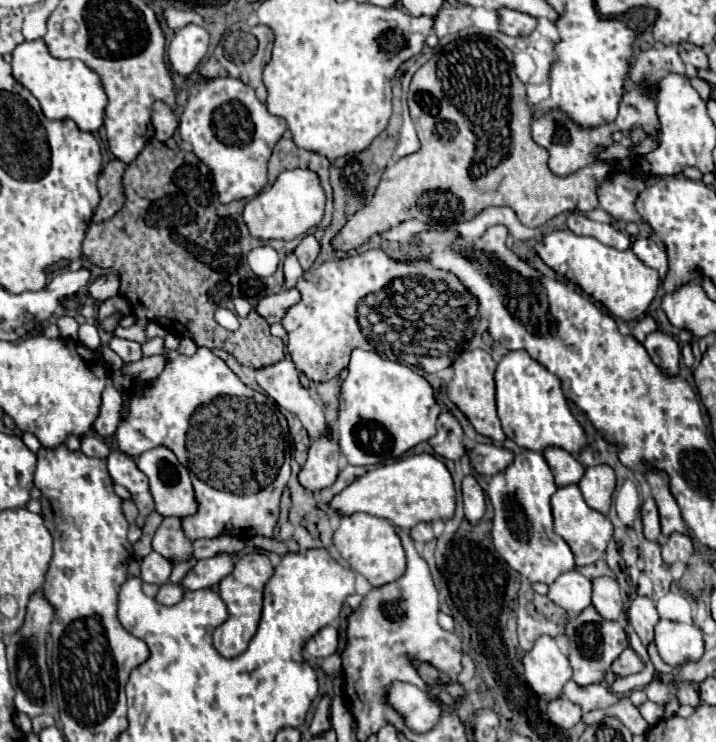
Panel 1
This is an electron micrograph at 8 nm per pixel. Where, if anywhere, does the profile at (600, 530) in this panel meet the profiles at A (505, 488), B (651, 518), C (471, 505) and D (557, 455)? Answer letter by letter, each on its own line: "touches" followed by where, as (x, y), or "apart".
A: touches (557, 533)
B: apart
C: apart
D: touches (568, 484)

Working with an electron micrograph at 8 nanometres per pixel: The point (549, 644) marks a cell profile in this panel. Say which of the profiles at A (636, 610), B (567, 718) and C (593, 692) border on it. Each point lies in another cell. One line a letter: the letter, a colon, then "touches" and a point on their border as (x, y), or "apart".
A: apart
B: touches (554, 698)
C: touches (565, 685)

